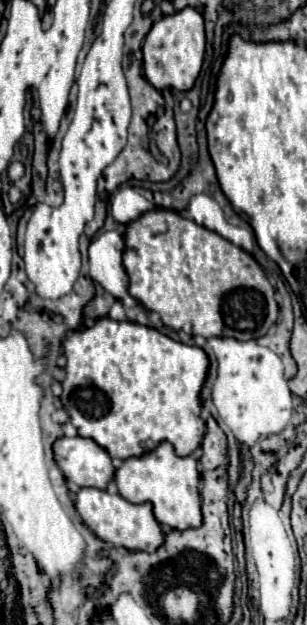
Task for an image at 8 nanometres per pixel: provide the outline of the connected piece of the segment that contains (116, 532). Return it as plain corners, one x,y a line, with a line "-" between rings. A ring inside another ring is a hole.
82,488
76,494
76,510
82,516
84,524
104,542
114,546
124,546
132,552
156,552
164,542
164,532
154,518
154,510
150,504
132,504
124,500
120,494
110,494
98,488

